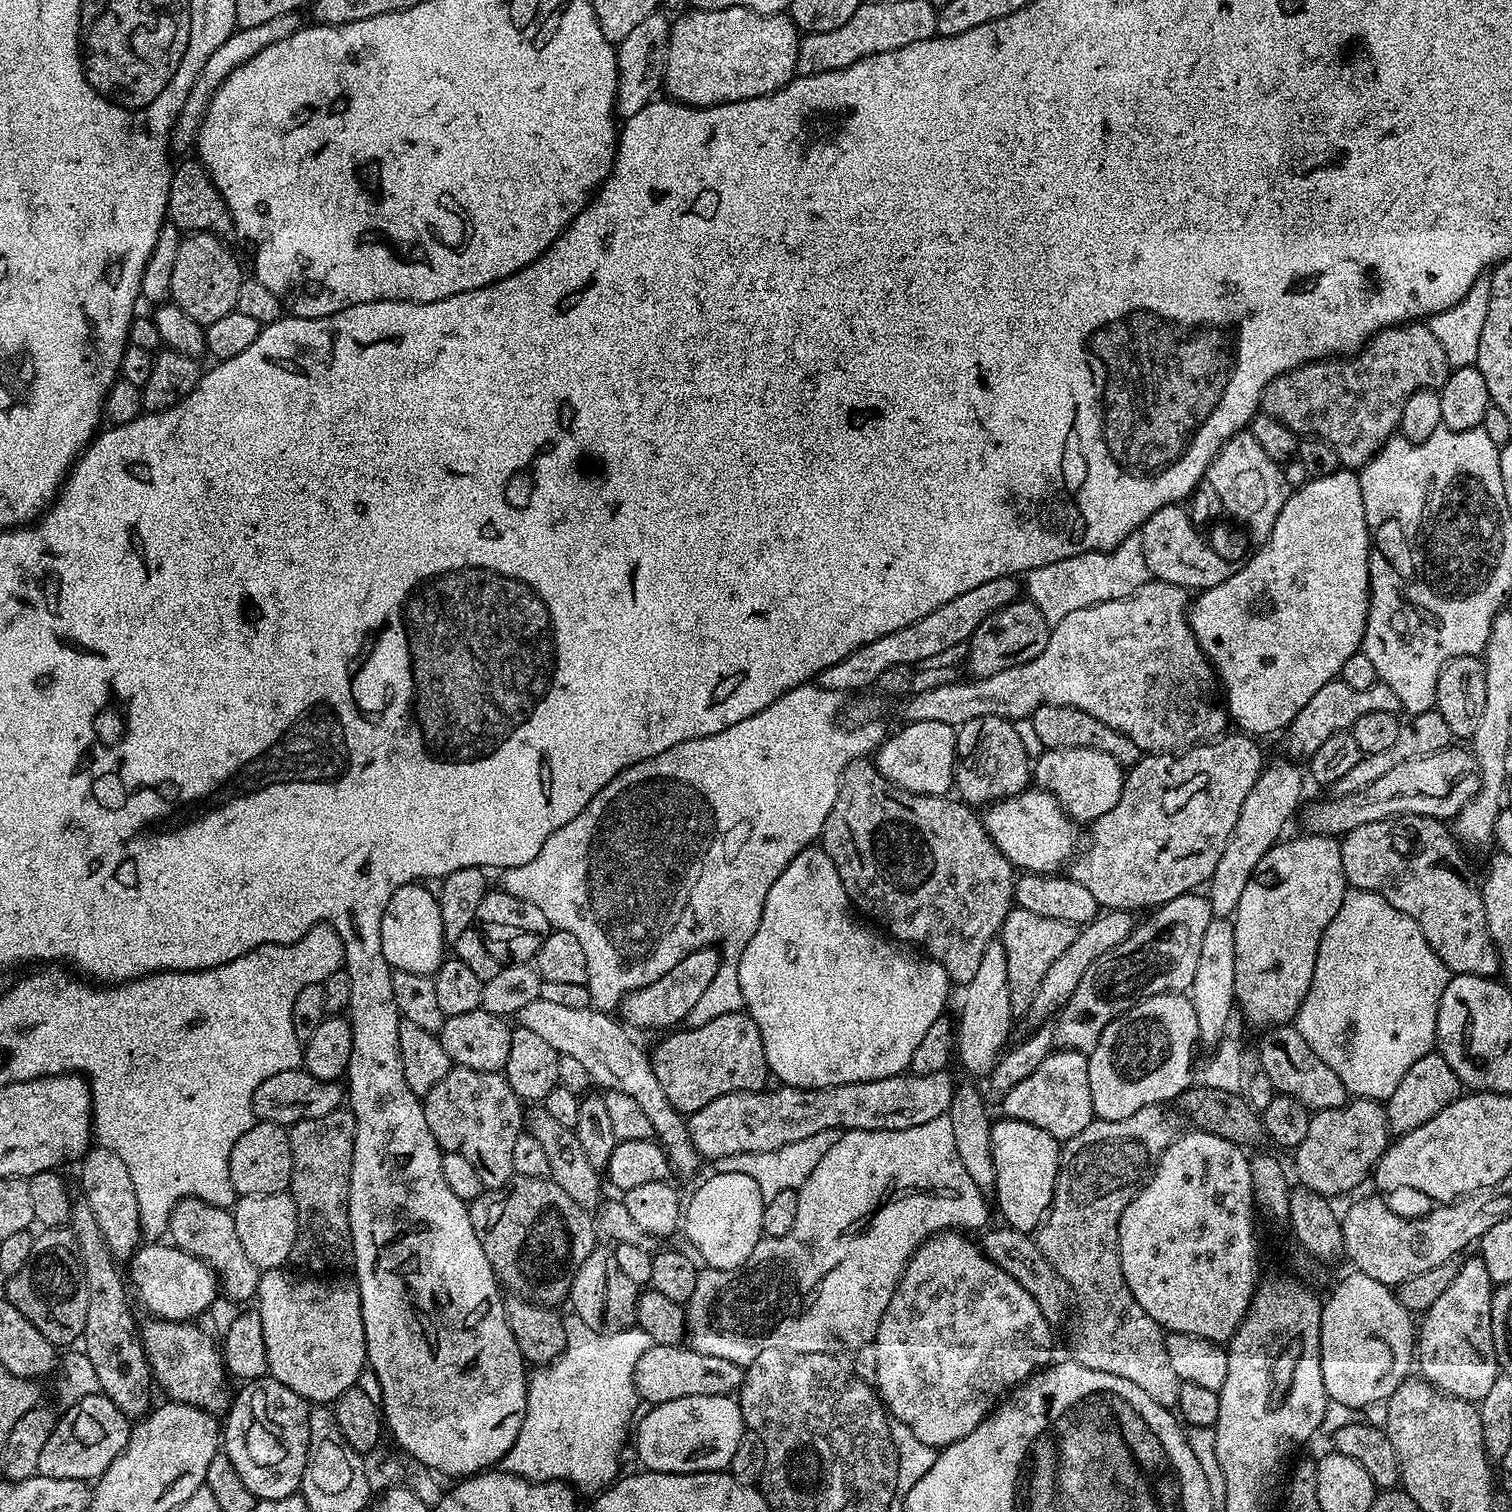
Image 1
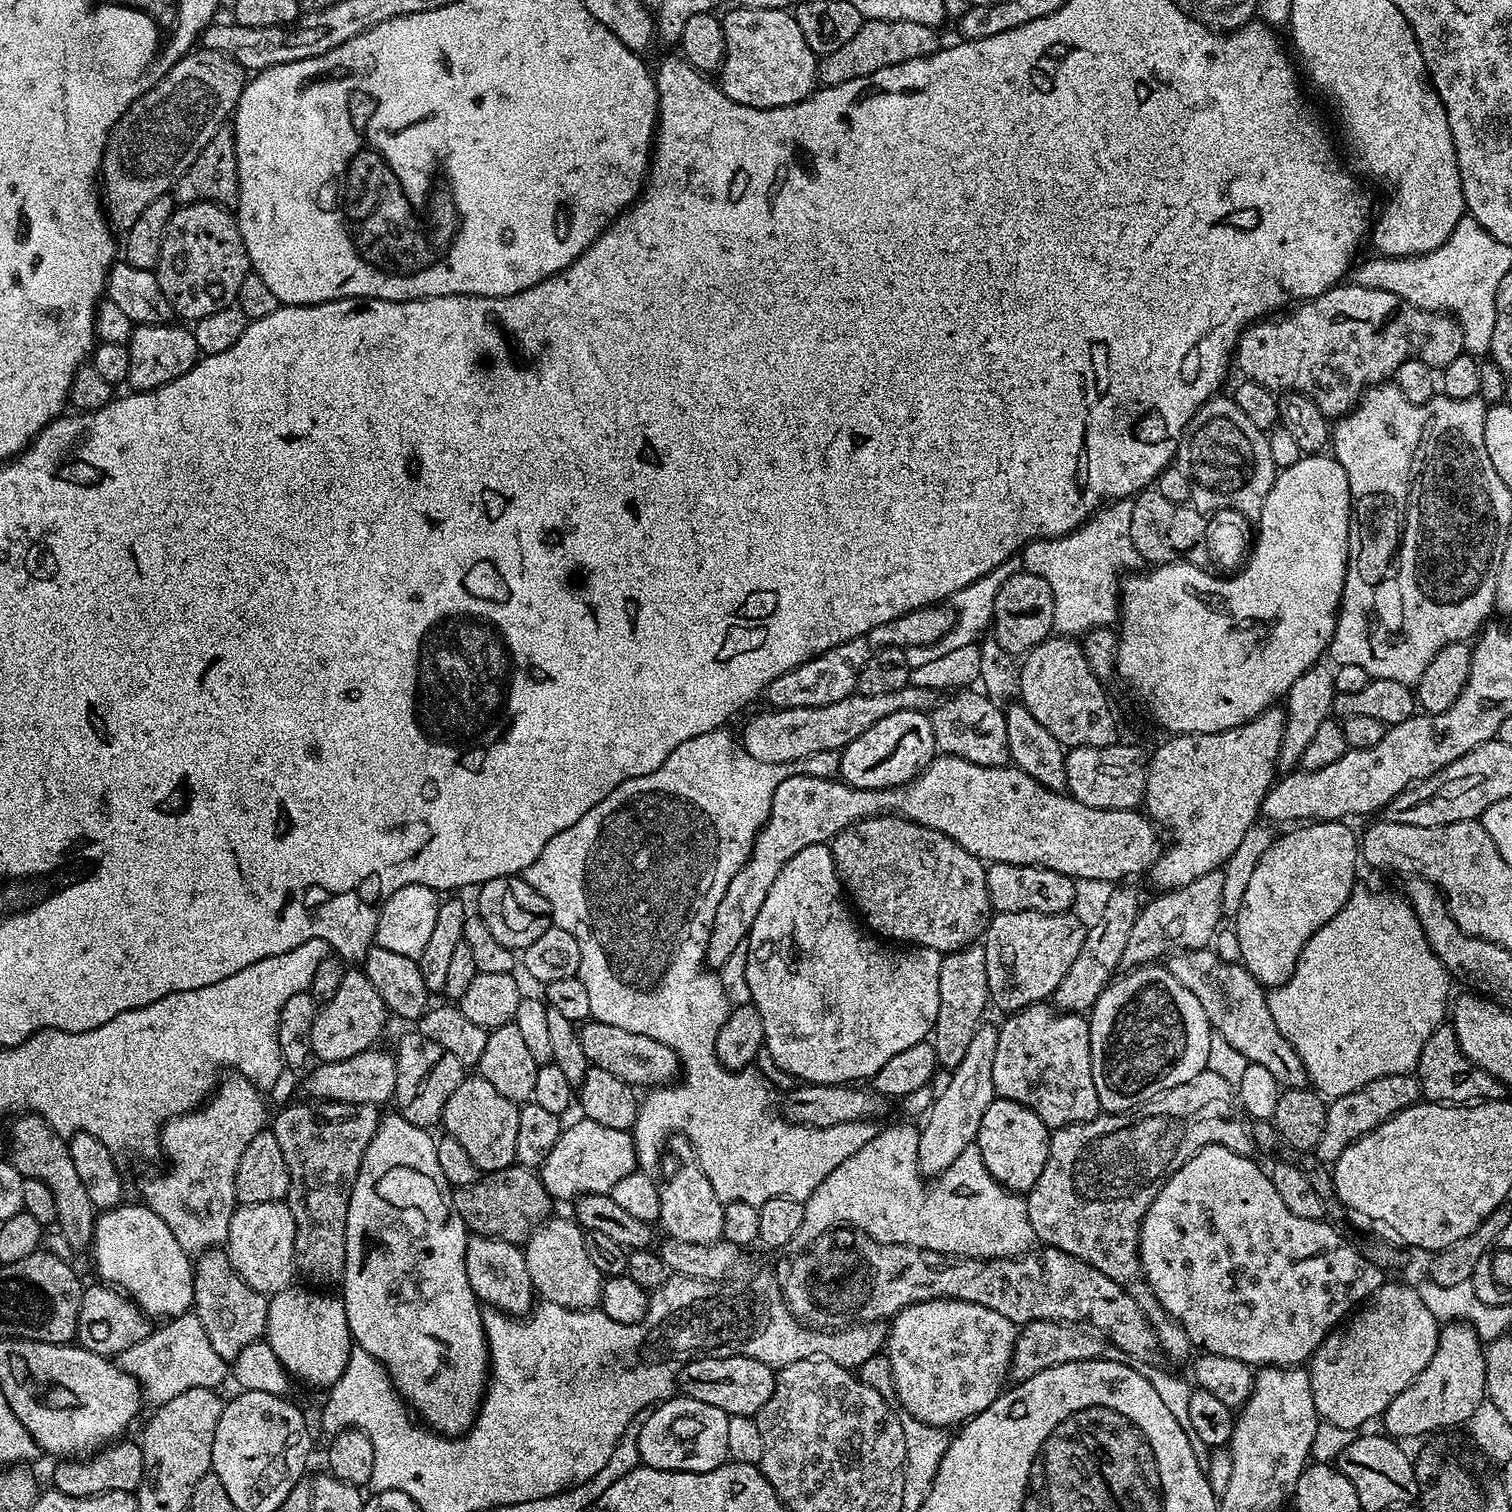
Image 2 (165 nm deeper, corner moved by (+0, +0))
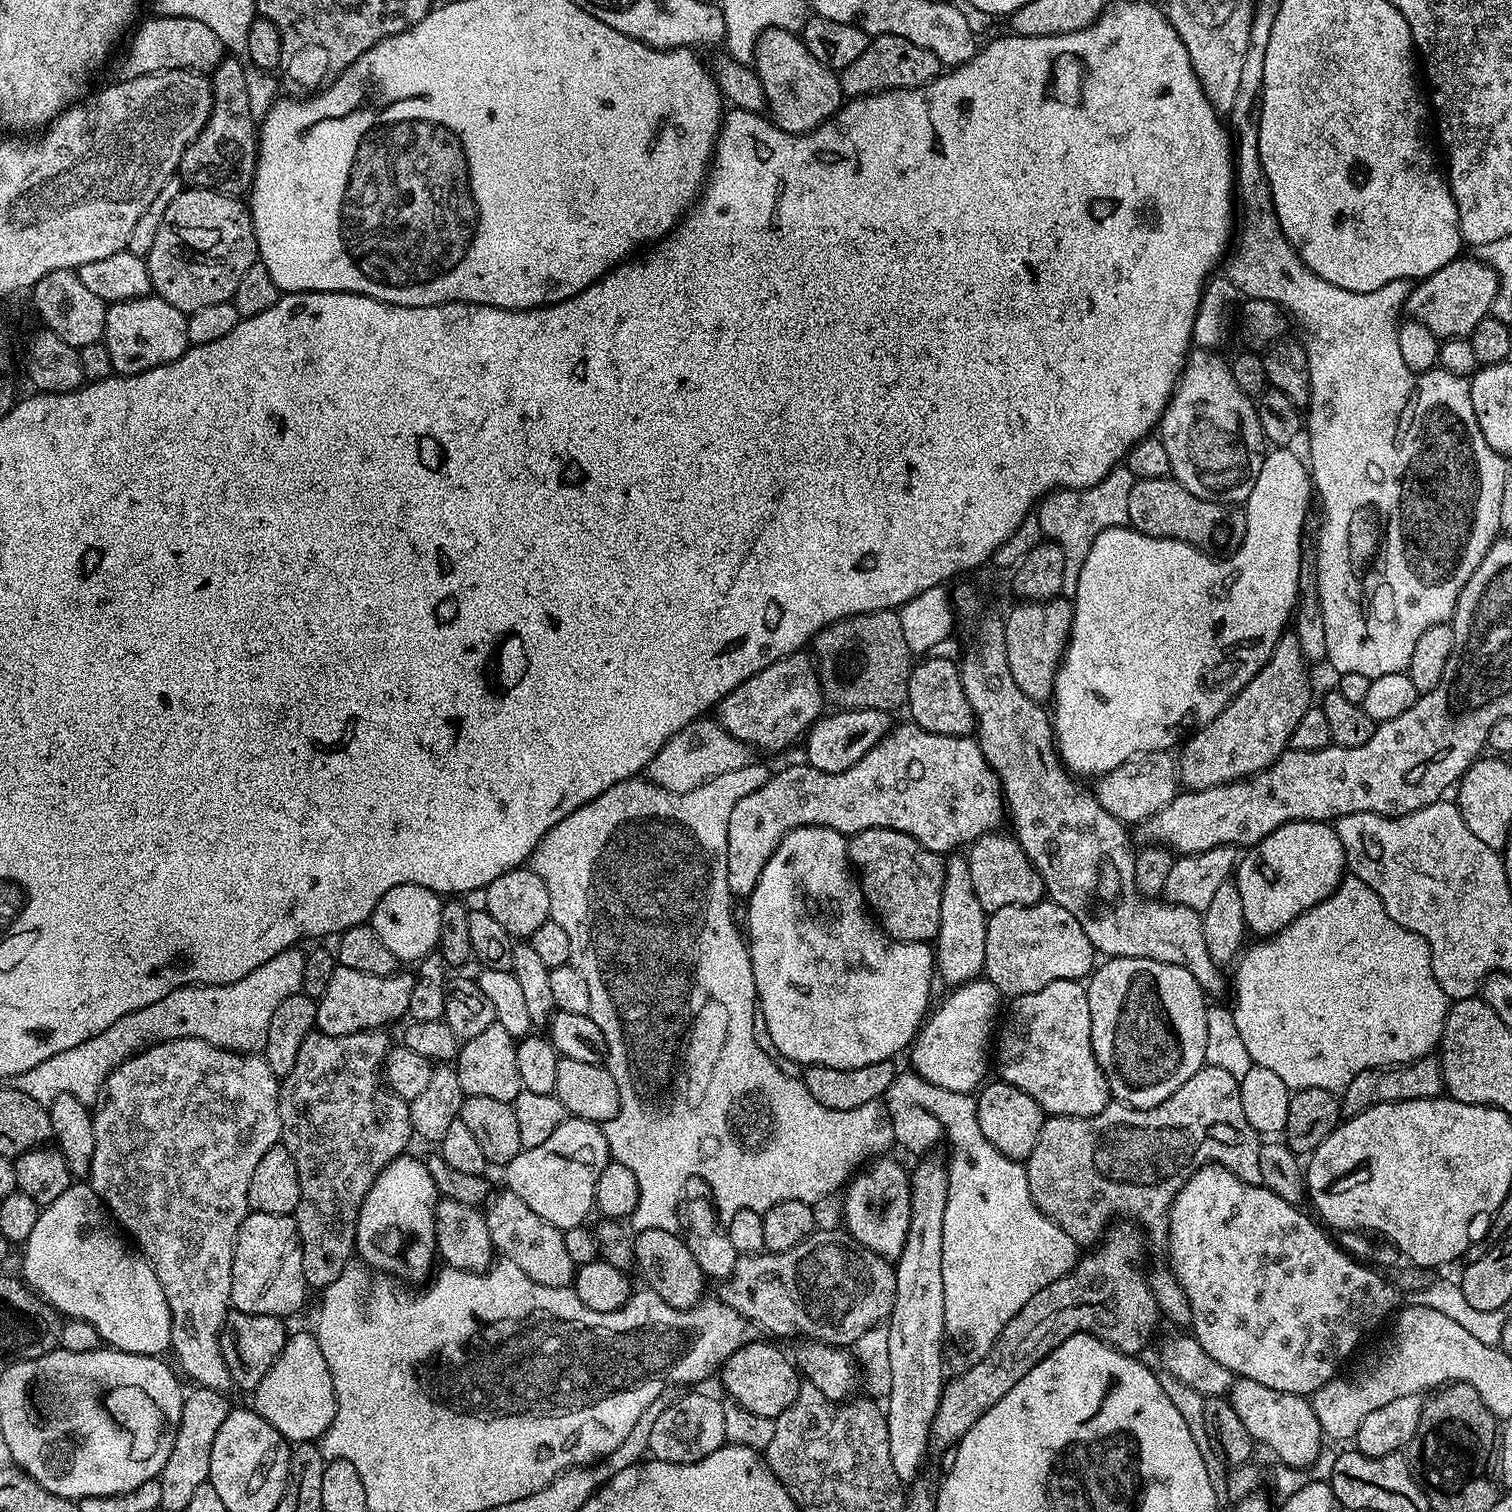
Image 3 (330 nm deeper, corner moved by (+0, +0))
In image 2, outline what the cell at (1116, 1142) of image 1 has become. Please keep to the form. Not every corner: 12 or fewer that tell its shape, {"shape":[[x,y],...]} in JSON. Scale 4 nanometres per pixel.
{"shape":[[1218,1074],[1168,1108],[1055,1129],[1033,1237],[1118,1282],[1163,1359],[1188,1335],[1140,1265],[1140,1223],[1211,1144],[1252,1156]]}

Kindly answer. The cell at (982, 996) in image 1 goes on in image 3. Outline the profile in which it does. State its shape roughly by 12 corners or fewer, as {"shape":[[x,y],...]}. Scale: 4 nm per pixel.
{"shape":[[945,1161],[911,1169],[887,1321],[890,1456],[914,1479],[946,1382]]}

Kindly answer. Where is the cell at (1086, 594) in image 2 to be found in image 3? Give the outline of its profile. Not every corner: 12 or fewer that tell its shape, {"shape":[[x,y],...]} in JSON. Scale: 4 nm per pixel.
{"shape":[[1135,476],[1057,489],[1036,515],[1066,554],[1065,597],[1102,530],[1128,524]]}

